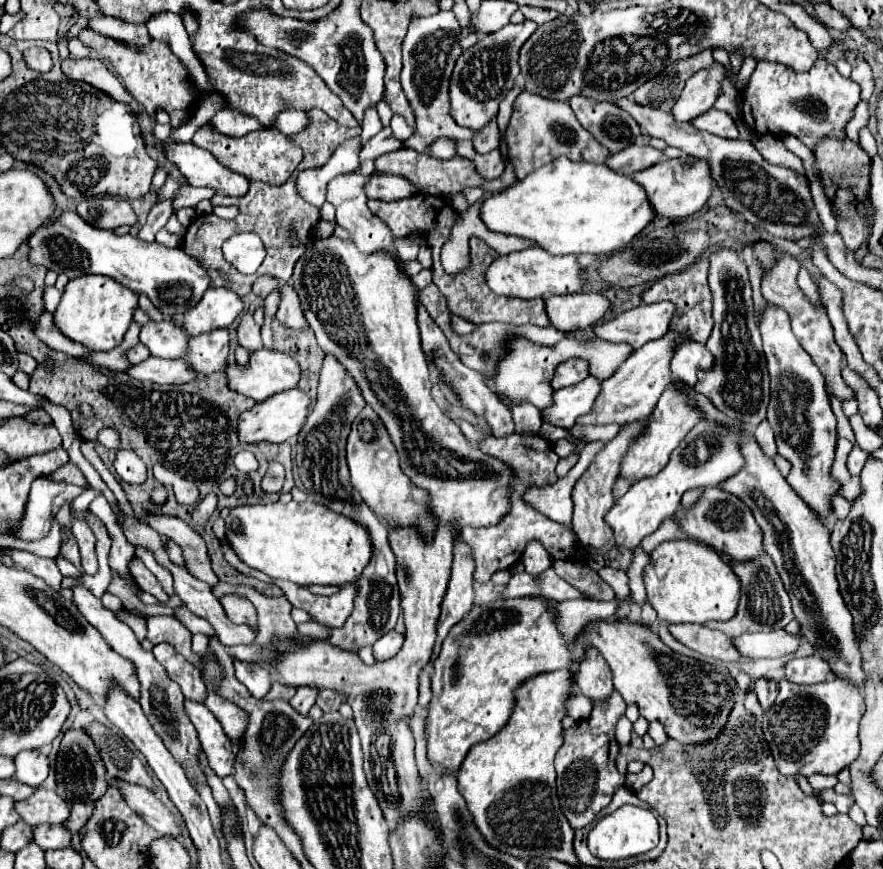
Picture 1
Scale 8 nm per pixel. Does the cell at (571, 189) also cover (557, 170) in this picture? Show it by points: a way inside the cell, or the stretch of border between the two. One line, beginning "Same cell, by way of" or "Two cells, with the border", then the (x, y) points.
Same cell, by way of (568, 179)

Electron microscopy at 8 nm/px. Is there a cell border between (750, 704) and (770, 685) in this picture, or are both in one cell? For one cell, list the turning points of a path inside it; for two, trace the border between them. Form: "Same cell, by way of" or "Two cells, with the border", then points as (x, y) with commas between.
Two cells, with the border (752, 689), (755, 691), (756, 699), (759, 699), (762, 709), (765, 710)

